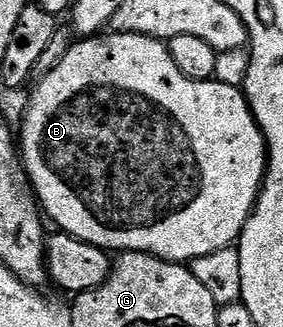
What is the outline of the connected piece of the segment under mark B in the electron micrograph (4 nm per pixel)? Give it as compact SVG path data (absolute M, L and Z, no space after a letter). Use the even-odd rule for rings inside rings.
M100 33L72 42L57 69L42 76L38 82L27 103L27 112L23 115L21 158L40 208L50 222L52 219L59 226L56 228L62 234L77 237L108 253L144 251L146 255L155 255L159 259L184 265L190 264L197 257L217 253L217 249L230 247L238 240L251 216L251 210L259 200L263 177L267 173L267 142L263 139L251 106L247 104L246 94L240 88L210 79L193 81L185 77L185 73L177 69L164 40L133 33Z

